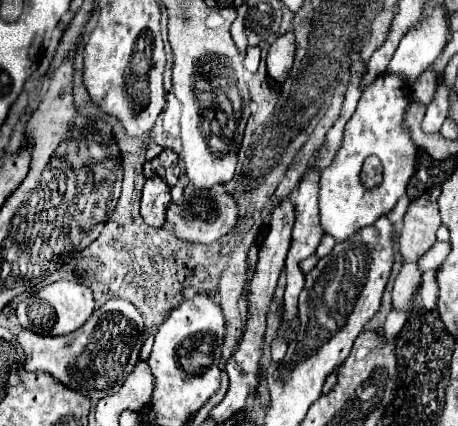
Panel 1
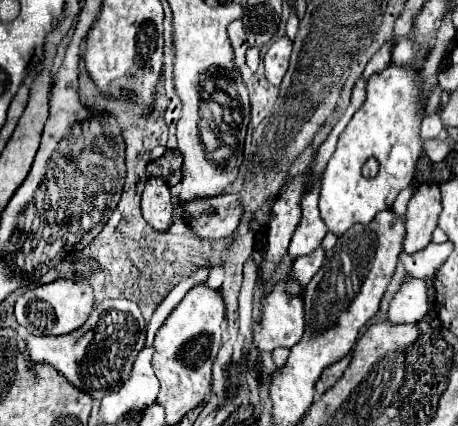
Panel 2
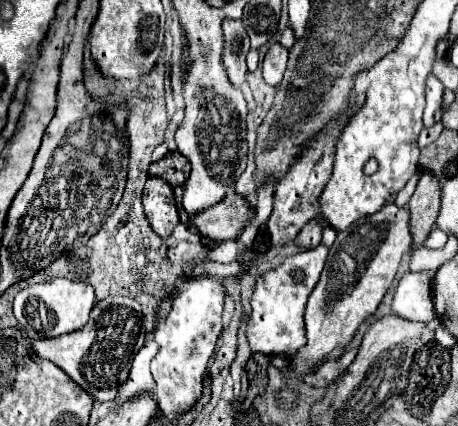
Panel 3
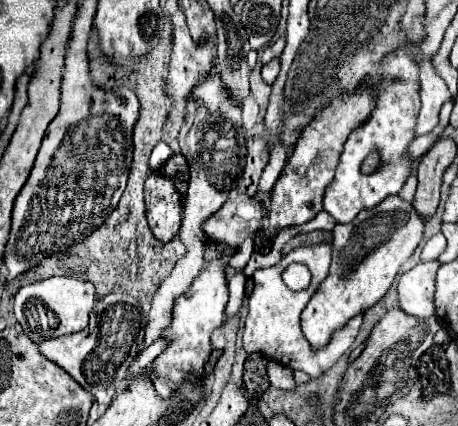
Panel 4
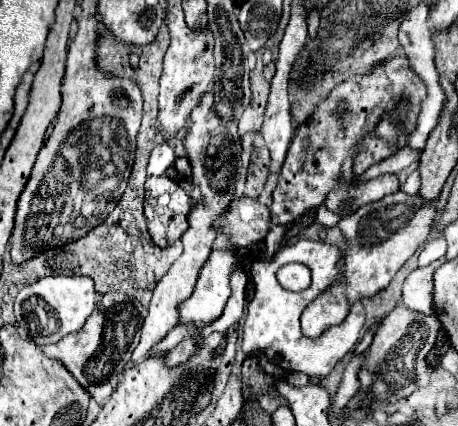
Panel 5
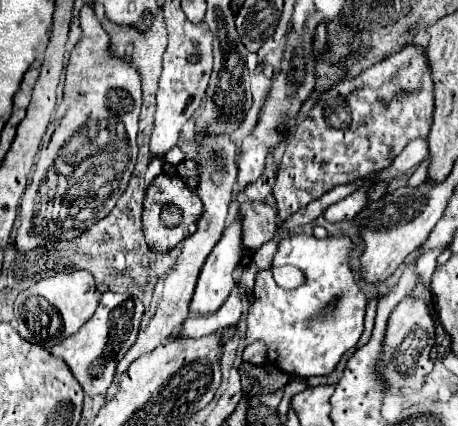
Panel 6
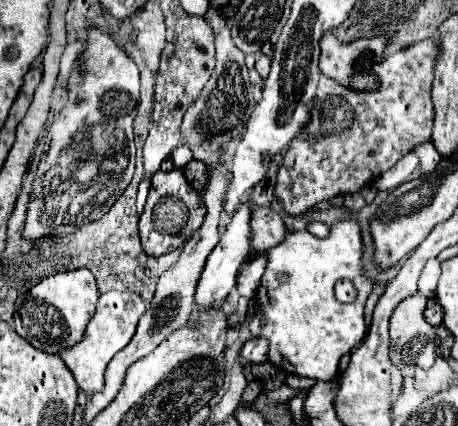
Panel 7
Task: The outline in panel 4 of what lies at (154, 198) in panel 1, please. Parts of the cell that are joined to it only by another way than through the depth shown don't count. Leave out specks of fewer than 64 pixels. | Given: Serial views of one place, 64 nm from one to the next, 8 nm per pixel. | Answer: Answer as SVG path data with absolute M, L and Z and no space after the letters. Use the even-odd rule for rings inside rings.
M150 174L144 186L146 218L156 240L172 242L182 226L182 194L174 182L160 174Z

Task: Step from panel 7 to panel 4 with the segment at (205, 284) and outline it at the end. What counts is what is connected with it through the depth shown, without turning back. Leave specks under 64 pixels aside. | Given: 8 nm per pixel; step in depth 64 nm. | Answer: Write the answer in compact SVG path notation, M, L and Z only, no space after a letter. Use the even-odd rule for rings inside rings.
M216 258L200 272L200 276L196 276L192 288L188 288L188 294L180 296L180 300L176 300L174 304L172 324L168 326L168 332L164 332L164 336L172 338L172 344L152 362L152 380L162 396L170 396L176 390L178 380L188 378L190 368L202 372L204 360L210 354L210 334L212 330L222 326L226 302L228 302L226 264L220 258Z

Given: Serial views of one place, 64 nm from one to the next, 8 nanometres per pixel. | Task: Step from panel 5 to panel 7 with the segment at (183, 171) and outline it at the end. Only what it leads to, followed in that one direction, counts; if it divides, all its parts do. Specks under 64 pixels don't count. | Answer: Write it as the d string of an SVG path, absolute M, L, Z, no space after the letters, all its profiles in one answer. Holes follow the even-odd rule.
M192 160L182 170L184 170L186 180L192 184L192 188L196 188L196 192L204 192L204 188L208 186L210 168L204 162L200 162L200 160Z

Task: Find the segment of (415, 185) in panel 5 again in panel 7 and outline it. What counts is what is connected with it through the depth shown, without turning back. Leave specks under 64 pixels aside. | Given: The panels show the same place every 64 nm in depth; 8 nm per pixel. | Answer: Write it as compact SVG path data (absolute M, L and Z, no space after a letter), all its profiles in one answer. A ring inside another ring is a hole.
M432 142L418 144L418 146L414 148L414 154L418 156L420 168L422 168L424 174L430 174L430 172L436 168L436 164L440 162L440 152L436 150L436 146L432 146Z

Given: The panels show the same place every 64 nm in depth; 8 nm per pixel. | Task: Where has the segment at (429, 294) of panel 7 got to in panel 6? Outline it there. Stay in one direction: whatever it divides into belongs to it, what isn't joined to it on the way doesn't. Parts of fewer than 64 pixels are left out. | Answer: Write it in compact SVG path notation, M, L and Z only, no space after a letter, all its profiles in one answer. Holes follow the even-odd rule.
M428 252L428 256L422 256L418 260L418 274L420 274L420 280L422 284L426 286L428 292L432 292L432 274L436 272L436 258L438 258L440 252Z

